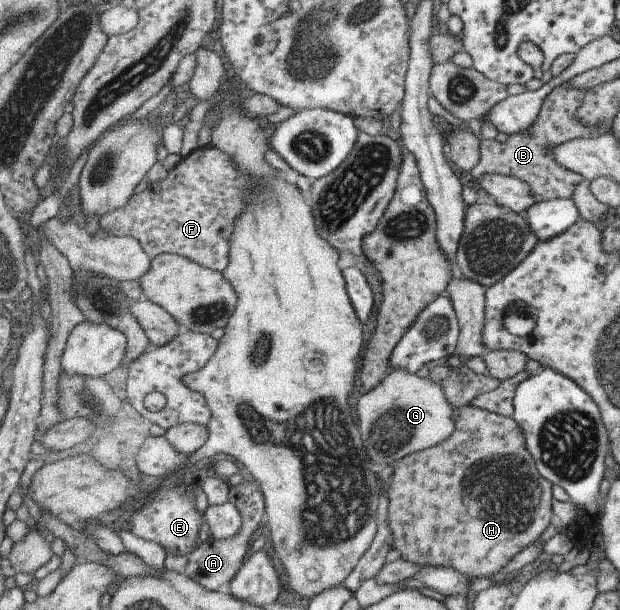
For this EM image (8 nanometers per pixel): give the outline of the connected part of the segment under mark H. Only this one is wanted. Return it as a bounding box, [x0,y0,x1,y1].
[389,403,555,578]

